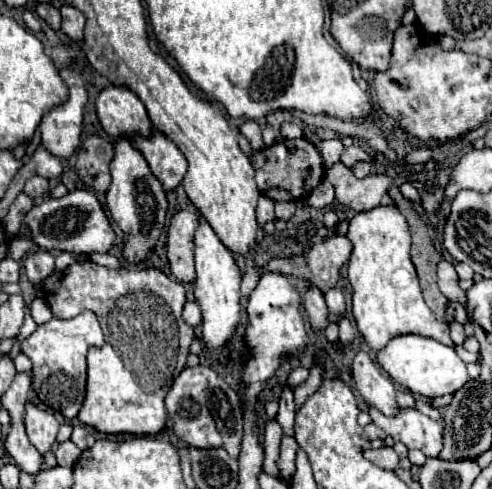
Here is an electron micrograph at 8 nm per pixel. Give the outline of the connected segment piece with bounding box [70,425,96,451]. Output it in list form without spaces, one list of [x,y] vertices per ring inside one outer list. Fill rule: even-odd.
[[[76,425],[76,427],[74,427],[74,431],[72,431],[70,441],[72,441],[72,443],[76,443],[76,445],[84,451],[84,449],[90,449],[90,447],[94,445],[94,441],[96,441],[96,439],[94,439],[94,437],[92,437],[92,435],[82,427],[82,425]]]

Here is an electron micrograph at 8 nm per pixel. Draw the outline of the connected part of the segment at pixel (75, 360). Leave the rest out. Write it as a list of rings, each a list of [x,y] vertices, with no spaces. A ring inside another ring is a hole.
[[[84,311],[78,317],[72,319],[52,319],[44,325],[40,325],[28,339],[22,341],[22,353],[26,353],[32,363],[32,387],[38,393],[40,401],[44,401],[48,407],[60,411],[66,419],[74,419],[82,407],[84,395],[86,395],[86,353],[90,347],[102,347],[104,335],[100,329],[100,323],[92,311]]]

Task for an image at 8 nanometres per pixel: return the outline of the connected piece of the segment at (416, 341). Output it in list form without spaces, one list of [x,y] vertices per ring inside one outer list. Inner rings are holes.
[[[402,335],[394,337],[382,351],[376,355],[376,363],[402,387],[406,387],[414,395],[422,397],[438,397],[438,395],[452,395],[456,393],[466,381],[468,371],[466,363],[458,357],[456,349],[446,347],[434,339],[420,337],[420,335]]]

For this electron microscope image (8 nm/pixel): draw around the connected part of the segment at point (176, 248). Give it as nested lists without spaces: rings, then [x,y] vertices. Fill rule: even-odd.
[[[182,209],[172,217],[168,227],[166,246],[170,271],[182,283],[190,283],[196,279],[194,231],[198,227],[198,219],[198,211]]]

